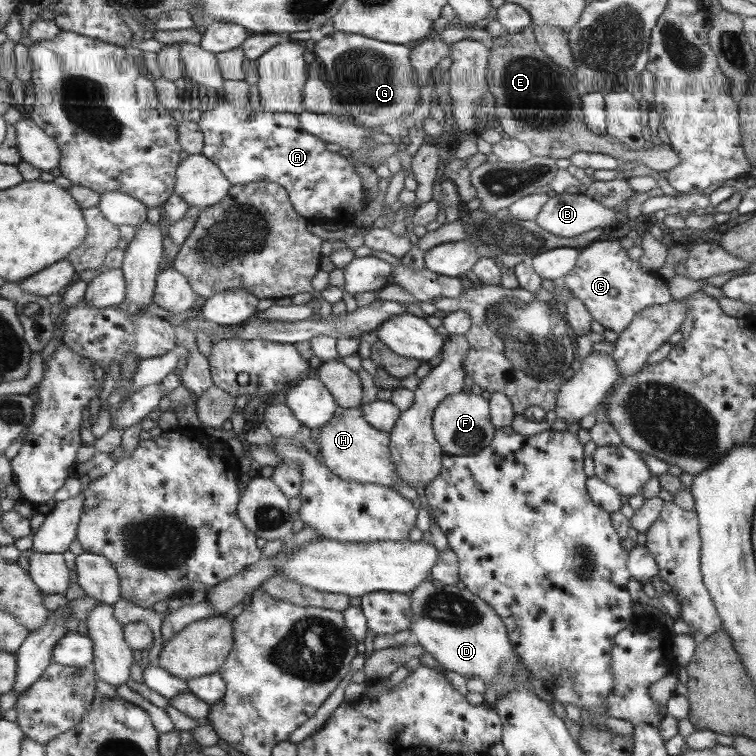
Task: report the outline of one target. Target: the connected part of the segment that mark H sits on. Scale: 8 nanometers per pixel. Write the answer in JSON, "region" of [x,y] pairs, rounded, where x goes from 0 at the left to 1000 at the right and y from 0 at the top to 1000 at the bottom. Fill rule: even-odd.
{"region":[[[475,538],[448,541],[431,560],[422,563],[417,587],[422,590],[425,611],[433,622],[440,623],[456,636],[496,639],[508,644],[515,644],[520,639],[532,639],[525,622],[521,622],[521,612],[516,610],[516,577],[509,570],[491,565],[480,553]]]}

